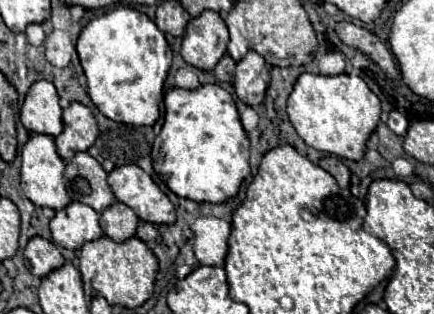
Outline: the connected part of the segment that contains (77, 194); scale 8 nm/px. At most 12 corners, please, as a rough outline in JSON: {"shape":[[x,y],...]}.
{"shape":[[76,153],[64,177],[72,201],[98,213],[114,203],[106,171]]}

